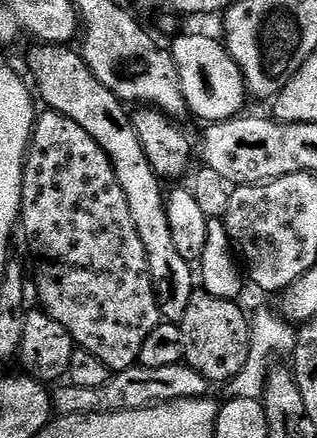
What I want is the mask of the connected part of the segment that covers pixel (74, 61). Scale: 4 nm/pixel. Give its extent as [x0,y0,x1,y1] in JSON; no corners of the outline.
[27,42,197,322]

